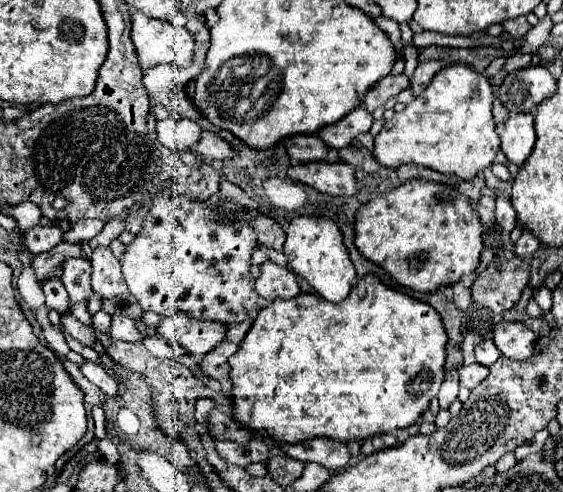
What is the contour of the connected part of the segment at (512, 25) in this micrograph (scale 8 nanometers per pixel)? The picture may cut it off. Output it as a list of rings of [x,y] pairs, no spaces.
[[[516,17],[516,19],[508,19],[502,23],[504,31],[510,33],[512,37],[524,37],[530,31],[530,23],[526,21],[526,17]]]

